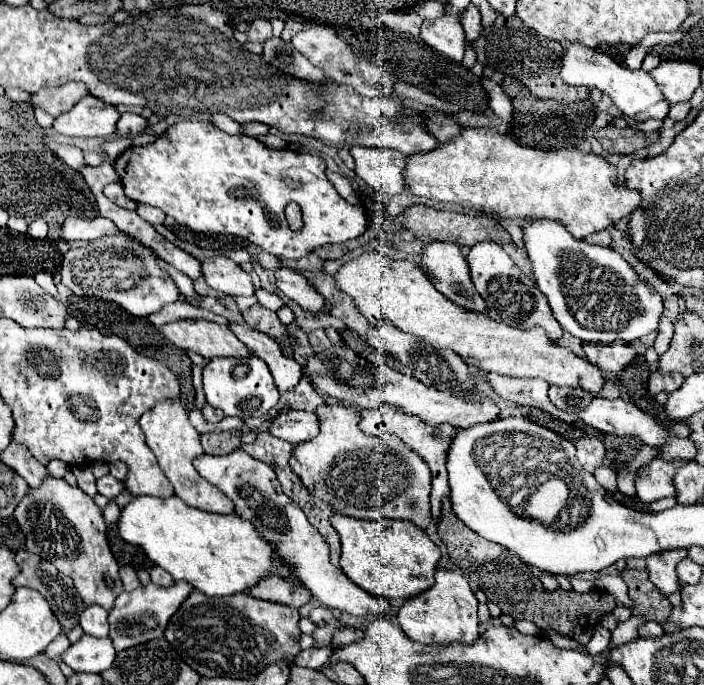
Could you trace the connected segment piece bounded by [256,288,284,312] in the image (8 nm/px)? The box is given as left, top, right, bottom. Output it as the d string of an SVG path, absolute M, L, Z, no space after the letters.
M262 288L256 290L256 298L258 298L258 302L260 302L264 308L270 308L270 310L274 310L274 312L284 304L274 292L266 292L266 290L262 290Z

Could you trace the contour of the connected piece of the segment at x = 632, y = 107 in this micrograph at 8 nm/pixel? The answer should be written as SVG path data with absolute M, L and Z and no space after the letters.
M566 44L566 56L562 60L562 80L570 86L586 86L586 88L598 88L604 94L608 94L614 104L626 114L628 118L642 122L650 118L660 118L664 120L668 116L668 106L670 102L662 96L658 86L654 84L654 78L644 72L644 70L628 70L614 62L610 56L604 52L580 46L580 44Z

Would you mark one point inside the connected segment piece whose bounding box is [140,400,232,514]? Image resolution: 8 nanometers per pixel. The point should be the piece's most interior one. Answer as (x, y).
(169, 435)

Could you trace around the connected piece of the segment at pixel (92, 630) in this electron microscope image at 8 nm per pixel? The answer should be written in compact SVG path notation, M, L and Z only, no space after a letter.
M86 606L84 612L80 614L80 626L84 630L84 634L102 638L108 636L108 620L106 620L108 612L102 606Z

